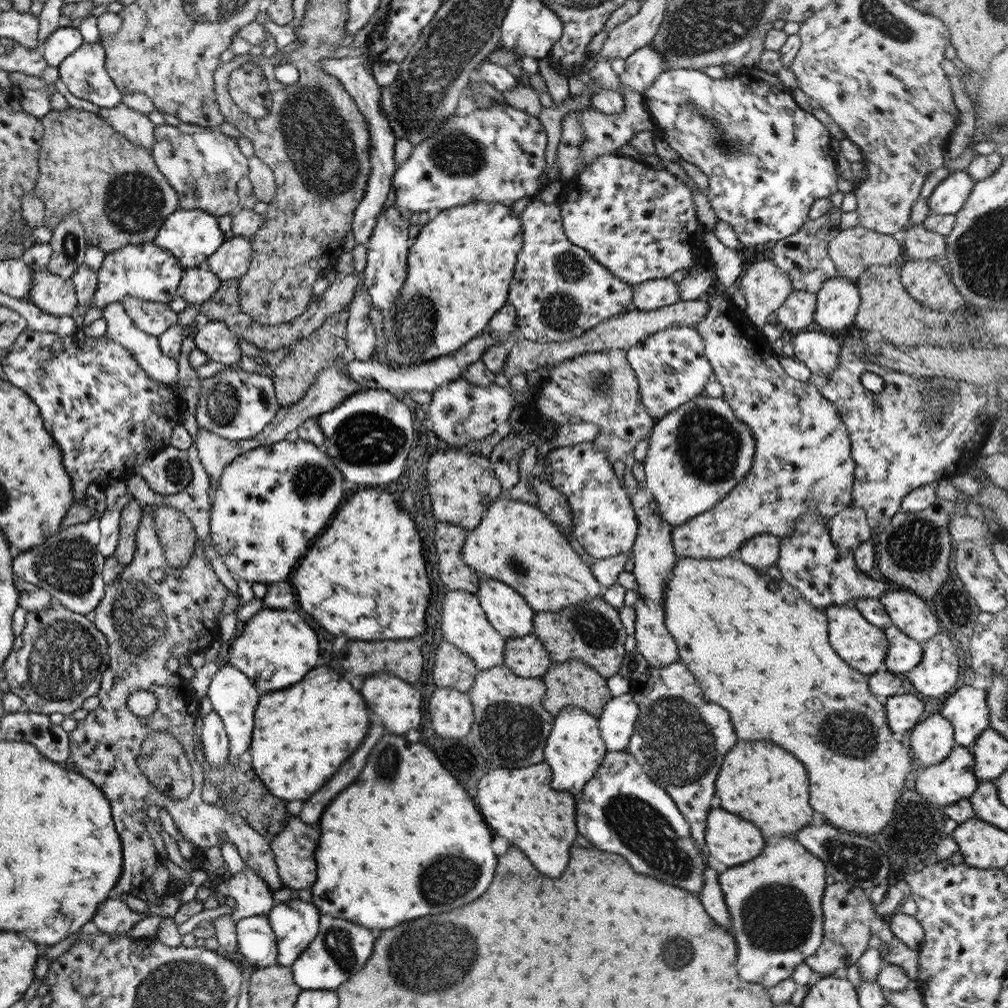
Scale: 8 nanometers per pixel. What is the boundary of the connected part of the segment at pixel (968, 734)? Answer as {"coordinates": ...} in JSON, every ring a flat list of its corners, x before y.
{"coordinates":[[963,685,943,702,939,714,952,725,955,745,970,749,977,735,988,728,985,696,985,690]]}

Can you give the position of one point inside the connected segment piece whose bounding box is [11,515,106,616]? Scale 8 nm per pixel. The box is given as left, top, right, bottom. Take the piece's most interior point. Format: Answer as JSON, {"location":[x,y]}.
{"location":[68,566]}

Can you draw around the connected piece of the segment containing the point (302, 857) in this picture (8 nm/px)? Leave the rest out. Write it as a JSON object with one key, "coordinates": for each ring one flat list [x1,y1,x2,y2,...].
{"coordinates":[[292,815,285,828,269,841,277,876,283,886,296,891,312,886,316,880,313,854,317,840,317,826,307,826]]}

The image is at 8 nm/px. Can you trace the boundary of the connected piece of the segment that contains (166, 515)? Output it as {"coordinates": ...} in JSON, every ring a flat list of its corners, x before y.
{"coordinates":[[151,505,155,532,165,560,173,568,184,568,194,554,193,525,185,514,171,506]]}

